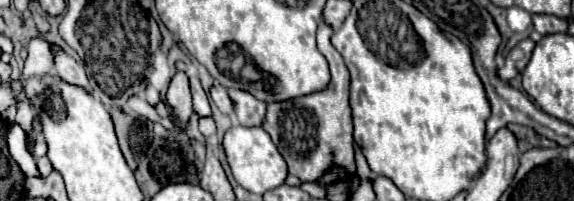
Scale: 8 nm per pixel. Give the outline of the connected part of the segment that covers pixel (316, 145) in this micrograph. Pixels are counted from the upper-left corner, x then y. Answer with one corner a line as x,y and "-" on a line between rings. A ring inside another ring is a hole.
324,20
318,26
318,48
322,56
326,56
332,72
332,80
328,88
318,94
286,100
286,102
272,102
268,104
268,114
264,122
264,130
270,134
272,142
278,146
280,154
288,162
288,172
298,176
304,182
316,182
332,164
344,166
348,174
354,174
354,150
352,150
352,110
348,102
348,88
350,88
350,74
344,66
344,58
332,46
332,26

